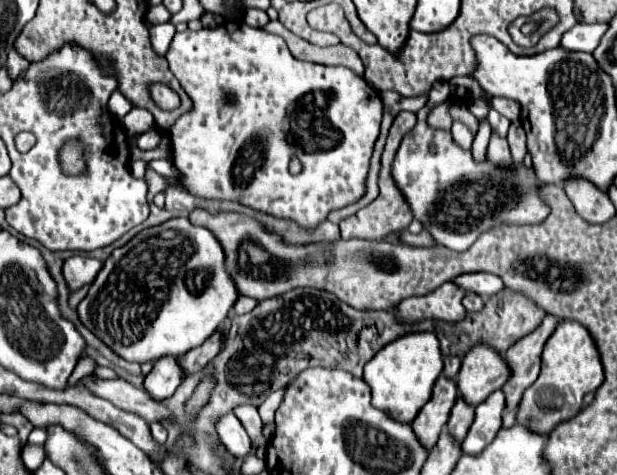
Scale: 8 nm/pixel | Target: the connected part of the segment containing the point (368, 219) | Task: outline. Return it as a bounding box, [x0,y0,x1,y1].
[340,112,416,240]

